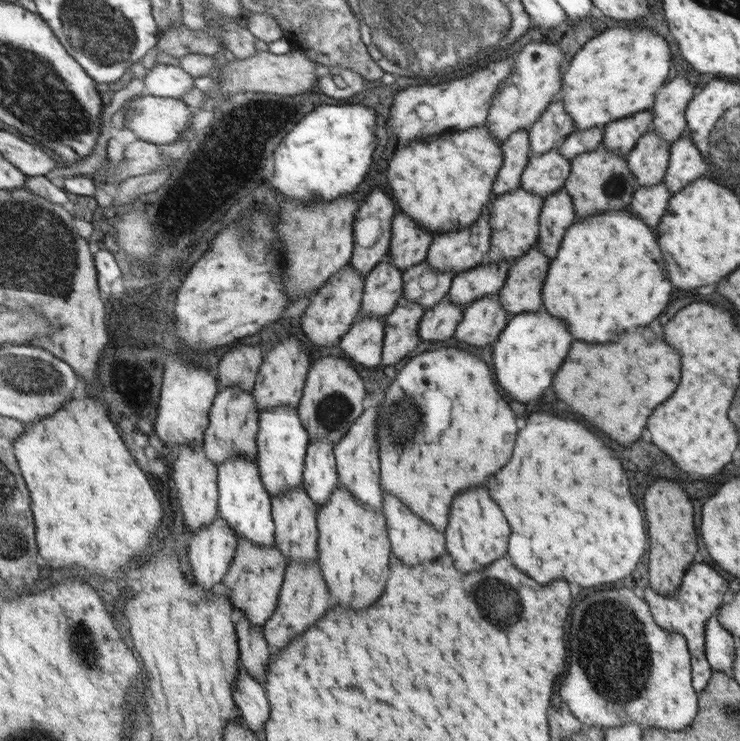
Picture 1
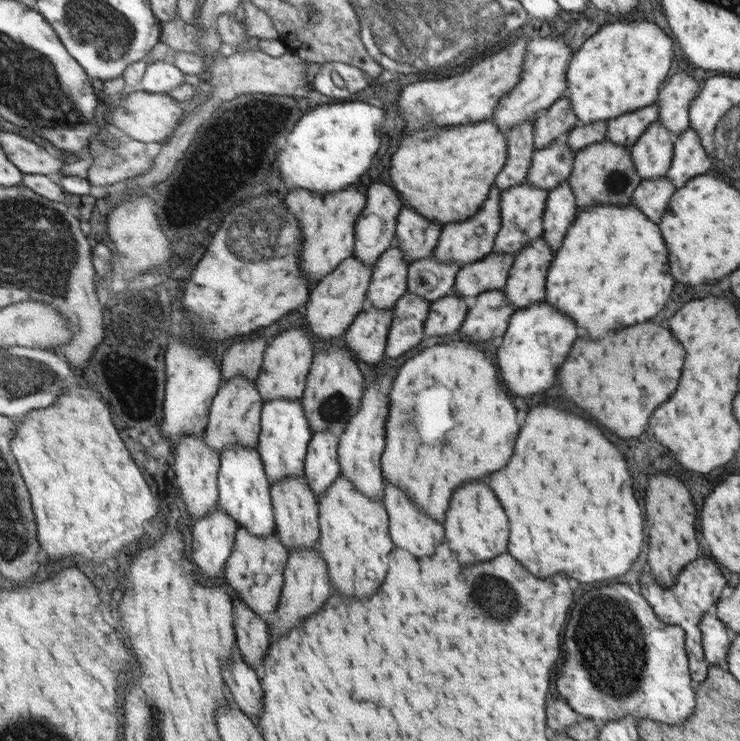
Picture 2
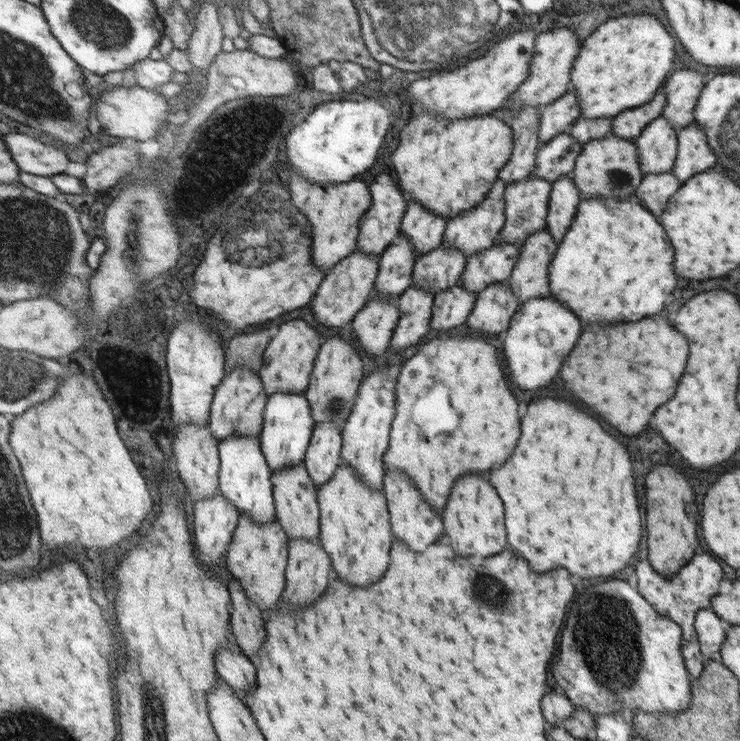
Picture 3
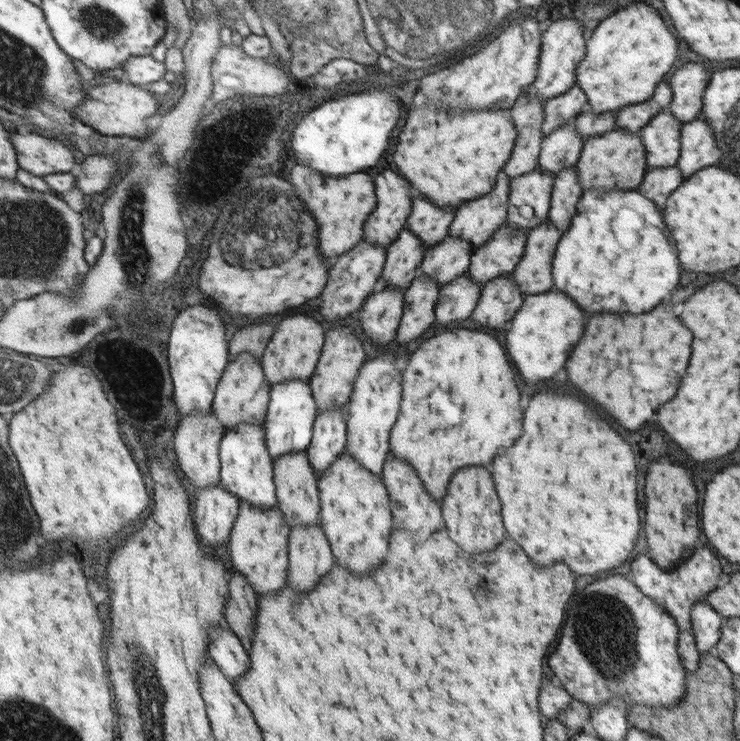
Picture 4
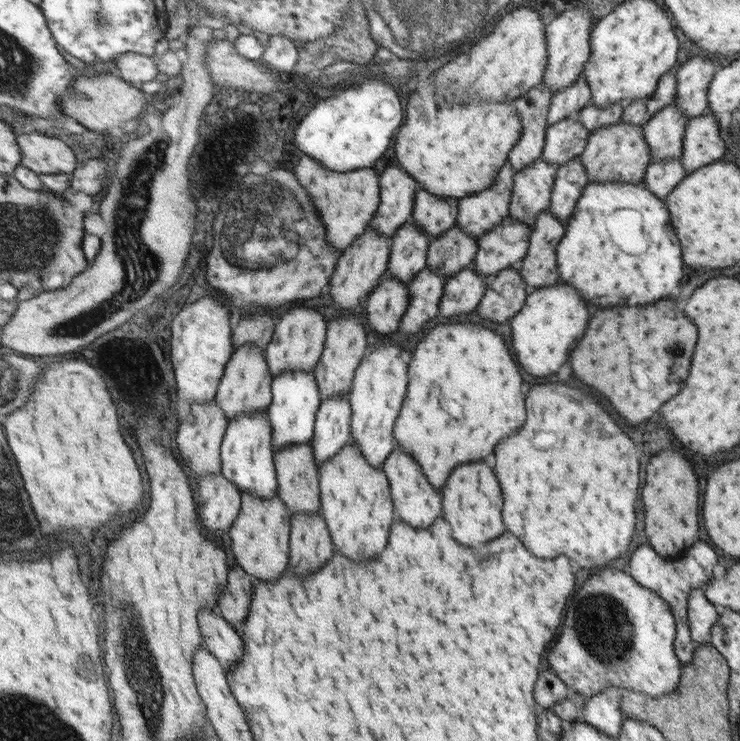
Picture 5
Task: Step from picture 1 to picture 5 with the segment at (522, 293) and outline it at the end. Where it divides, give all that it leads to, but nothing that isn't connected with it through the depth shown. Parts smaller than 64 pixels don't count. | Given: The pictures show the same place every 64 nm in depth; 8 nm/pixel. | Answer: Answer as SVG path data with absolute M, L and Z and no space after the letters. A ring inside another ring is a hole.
M544 210L539 217L536 218L536 222L532 226L532 232L529 238L529 247L525 258L518 265L520 277L527 284L528 291L536 291L540 288L547 288L556 284L559 280L559 275L556 269L556 249L558 243L565 233L565 224L558 220L552 210Z

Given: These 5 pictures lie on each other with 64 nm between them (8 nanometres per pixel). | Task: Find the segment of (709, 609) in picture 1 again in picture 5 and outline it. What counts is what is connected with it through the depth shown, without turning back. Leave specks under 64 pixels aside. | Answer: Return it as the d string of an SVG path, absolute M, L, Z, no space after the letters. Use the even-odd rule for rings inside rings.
M694 542L694 545L682 554L679 558L670 558L664 560L656 554L656 550L650 544L638 546L630 556L630 574L632 578L640 584L647 587L648 590L656 592L668 602L668 606L674 612L674 617L678 620L678 633L675 639L675 652L679 655L682 664L688 664L695 658L695 646L691 637L691 630L688 622L687 608L688 598L692 590L703 590L704 586L708 586L708 582L712 582L714 578L714 566L718 564L718 556L716 552L704 544L704 542ZM712 574L712 576L710 576Z

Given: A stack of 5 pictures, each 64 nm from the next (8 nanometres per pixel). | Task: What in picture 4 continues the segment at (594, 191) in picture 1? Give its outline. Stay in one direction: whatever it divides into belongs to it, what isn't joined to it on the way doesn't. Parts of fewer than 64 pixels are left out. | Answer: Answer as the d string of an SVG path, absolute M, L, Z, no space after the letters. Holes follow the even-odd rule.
M620 128L604 132L600 136L585 139L584 146L575 164L583 190L604 188L604 190L634 190L644 178L644 166L647 165L647 151L639 135L628 134Z

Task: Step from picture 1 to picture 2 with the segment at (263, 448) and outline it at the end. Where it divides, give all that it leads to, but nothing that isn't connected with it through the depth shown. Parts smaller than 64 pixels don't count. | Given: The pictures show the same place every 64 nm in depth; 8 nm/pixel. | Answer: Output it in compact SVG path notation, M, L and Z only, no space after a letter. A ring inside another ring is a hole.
M272 400L263 412L263 429L259 450L264 458L270 482L275 486L280 480L298 478L306 474L307 456L316 432L303 406L303 400Z

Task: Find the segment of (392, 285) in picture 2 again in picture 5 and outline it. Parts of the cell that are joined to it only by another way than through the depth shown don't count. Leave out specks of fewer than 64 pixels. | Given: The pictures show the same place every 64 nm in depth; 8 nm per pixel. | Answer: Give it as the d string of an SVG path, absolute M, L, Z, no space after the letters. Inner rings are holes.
M414 222L396 230L390 239L387 273L402 284L409 284L426 266L430 240Z

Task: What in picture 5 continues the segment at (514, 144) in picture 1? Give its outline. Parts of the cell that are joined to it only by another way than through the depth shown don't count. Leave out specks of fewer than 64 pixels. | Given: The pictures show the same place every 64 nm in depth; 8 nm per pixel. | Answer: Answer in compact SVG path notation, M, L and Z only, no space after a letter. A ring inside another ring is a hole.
M541 81L540 85L513 101L522 124L520 139L509 152L508 161L515 172L521 172L542 156L552 97L554 94L550 92L550 88Z

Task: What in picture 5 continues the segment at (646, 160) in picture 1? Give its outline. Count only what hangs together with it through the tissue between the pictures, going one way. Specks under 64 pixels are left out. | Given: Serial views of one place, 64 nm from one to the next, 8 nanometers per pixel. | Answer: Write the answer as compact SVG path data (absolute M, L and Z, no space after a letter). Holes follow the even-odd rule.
M678 102L664 106L644 125L644 138L652 148L651 162L672 160L683 156L688 118L678 108Z

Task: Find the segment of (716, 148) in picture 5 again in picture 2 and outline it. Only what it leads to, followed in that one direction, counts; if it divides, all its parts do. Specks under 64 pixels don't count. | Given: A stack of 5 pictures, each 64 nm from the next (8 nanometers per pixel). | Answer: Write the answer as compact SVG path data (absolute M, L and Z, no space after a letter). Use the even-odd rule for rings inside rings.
M688 128L677 136L675 141L675 156L671 170L666 174L670 182L680 188L688 180L712 172L714 160L706 154L696 130Z

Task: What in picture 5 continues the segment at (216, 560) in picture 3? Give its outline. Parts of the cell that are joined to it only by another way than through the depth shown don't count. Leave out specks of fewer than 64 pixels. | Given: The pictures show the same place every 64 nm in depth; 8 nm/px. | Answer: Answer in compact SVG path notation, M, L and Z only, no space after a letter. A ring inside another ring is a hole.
M224 472L204 476L200 485L200 516L206 534L221 539L231 532L243 509L243 492Z

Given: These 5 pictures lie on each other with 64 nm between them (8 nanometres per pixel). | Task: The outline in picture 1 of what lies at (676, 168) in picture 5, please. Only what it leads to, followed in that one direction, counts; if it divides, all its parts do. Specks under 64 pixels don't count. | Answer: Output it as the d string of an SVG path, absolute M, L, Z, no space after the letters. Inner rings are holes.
M666 180L654 186L642 186L640 190L636 190L635 197L632 199L632 208L629 211L654 230L660 224L672 194Z

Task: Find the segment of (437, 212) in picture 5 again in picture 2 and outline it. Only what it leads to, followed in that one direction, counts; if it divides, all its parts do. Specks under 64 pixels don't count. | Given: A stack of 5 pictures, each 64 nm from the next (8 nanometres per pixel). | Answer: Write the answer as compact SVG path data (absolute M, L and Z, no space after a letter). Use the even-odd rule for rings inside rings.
M402 208L396 219L397 248L402 250L402 259L412 265L434 252L442 226L414 212L414 208Z

